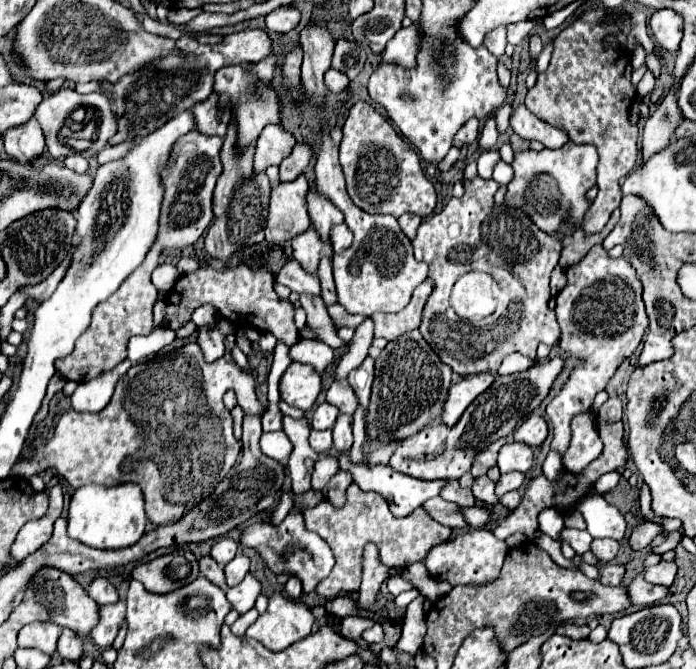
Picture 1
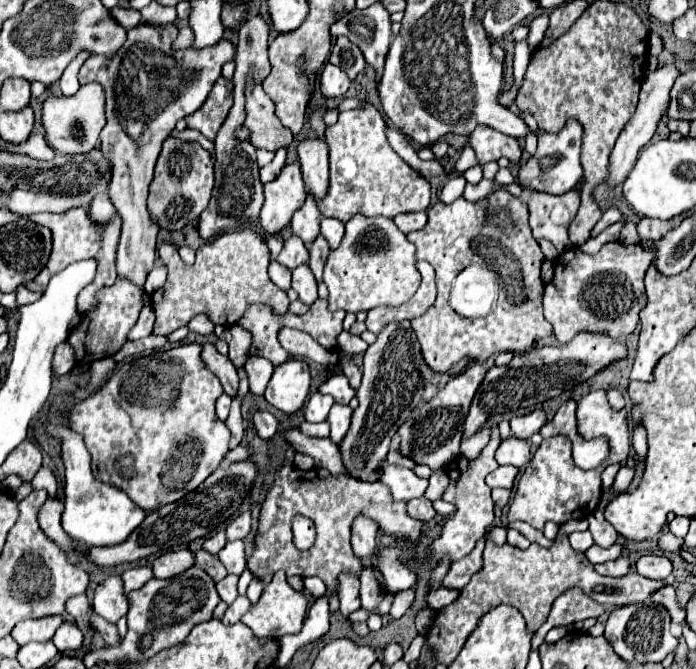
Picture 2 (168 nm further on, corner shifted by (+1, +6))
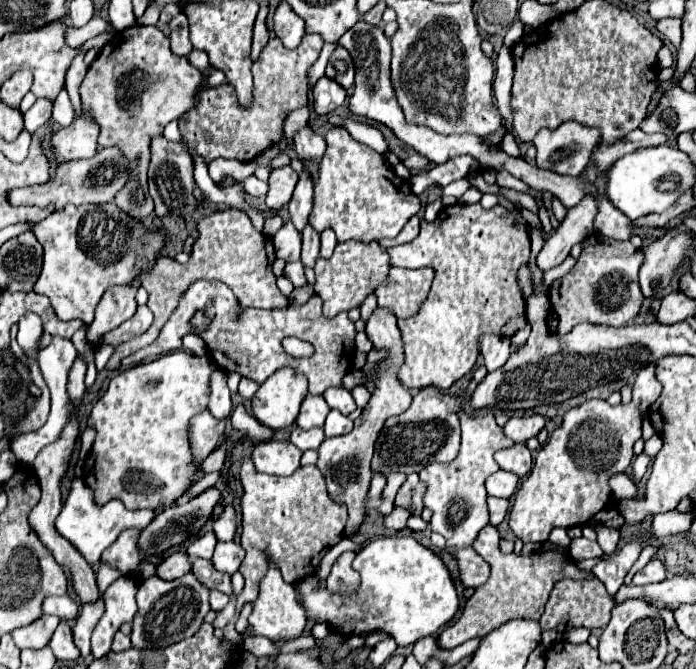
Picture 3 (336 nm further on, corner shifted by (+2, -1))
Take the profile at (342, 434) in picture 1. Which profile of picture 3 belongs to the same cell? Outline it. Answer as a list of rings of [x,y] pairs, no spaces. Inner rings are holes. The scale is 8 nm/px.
[[[331,410],[331,412],[327,414],[327,418],[325,418],[323,430],[325,430],[325,436],[327,436],[327,438],[343,436],[343,434],[347,434],[347,432],[353,430],[353,422],[351,422],[347,416],[339,414],[339,410]]]

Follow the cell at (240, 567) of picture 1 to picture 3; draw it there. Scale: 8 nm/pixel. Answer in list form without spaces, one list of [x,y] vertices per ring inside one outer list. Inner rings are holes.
[[[233,540],[231,542],[217,542],[211,562],[217,570],[223,570],[227,574],[235,574],[241,566],[243,556],[245,556],[245,550],[241,548],[241,544],[237,544]]]

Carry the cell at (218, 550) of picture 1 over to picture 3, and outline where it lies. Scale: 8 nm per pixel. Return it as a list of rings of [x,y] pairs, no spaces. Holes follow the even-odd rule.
[[[205,532],[205,534],[199,534],[193,542],[191,542],[191,546],[187,548],[187,554],[191,556],[191,558],[211,558],[211,554],[213,554],[213,550],[215,550],[215,542],[217,542],[217,538],[215,538],[215,534],[213,532]]]

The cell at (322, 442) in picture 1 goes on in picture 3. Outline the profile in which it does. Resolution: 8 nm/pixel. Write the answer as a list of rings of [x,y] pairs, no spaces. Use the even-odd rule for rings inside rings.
[[[295,428],[291,432],[291,442],[299,448],[299,450],[309,450],[309,448],[319,448],[319,444],[325,440],[325,434],[321,428],[311,428],[311,430],[301,430]]]

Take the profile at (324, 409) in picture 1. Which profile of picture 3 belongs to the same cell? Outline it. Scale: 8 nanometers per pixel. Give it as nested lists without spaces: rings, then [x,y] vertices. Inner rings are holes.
[[[307,394],[301,404],[301,412],[297,416],[297,426],[303,430],[323,426],[327,414],[329,414],[329,406],[327,406],[325,398],[315,396],[315,394]]]

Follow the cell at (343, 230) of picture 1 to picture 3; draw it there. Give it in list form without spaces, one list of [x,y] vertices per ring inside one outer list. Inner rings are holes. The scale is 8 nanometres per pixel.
[[[323,230],[323,232],[321,232],[321,252],[319,252],[319,254],[321,254],[323,258],[331,258],[335,244],[337,244],[335,232],[333,232],[333,230]]]

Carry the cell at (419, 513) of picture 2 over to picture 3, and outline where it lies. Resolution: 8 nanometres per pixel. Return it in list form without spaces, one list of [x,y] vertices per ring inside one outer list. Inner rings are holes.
[[[393,508],[393,512],[385,518],[385,528],[387,528],[387,530],[393,530],[393,532],[399,532],[399,530],[405,528],[409,516],[411,516],[411,514],[409,514],[407,510],[403,510],[403,508]]]

